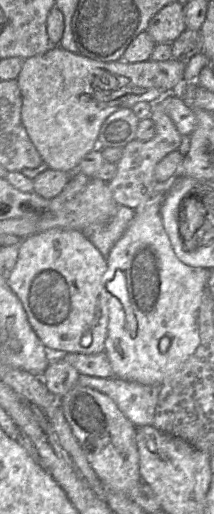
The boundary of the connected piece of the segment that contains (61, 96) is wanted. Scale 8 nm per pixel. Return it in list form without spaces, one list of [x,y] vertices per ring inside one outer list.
[[[52,46],[43,54],[24,60],[17,78],[22,95],[22,123],[29,138],[50,169],[68,173],[77,171],[86,154],[98,147],[98,136],[104,121],[114,112],[131,109],[138,102],[156,103],[163,96],[177,92],[184,84],[186,62],[170,59],[130,63],[122,59],[102,62]]]

